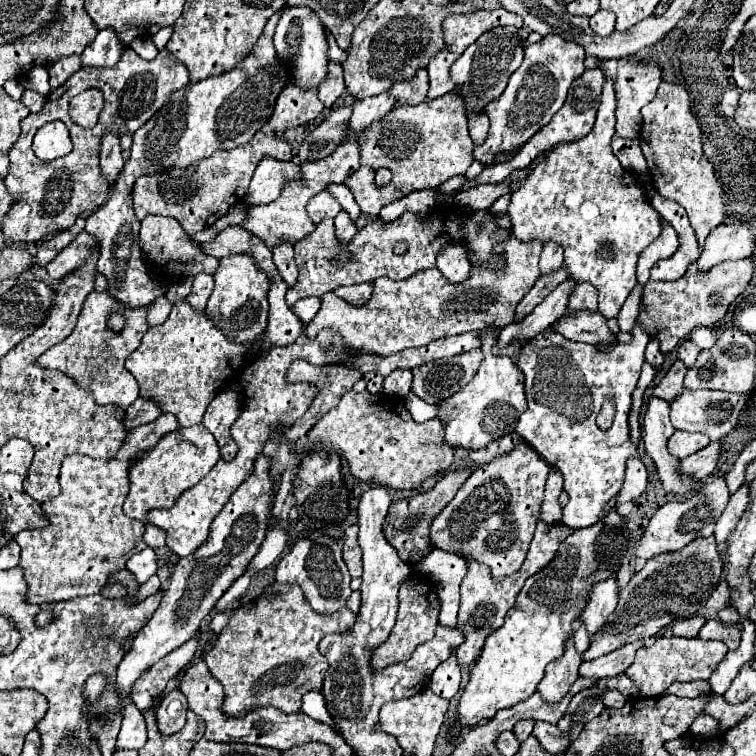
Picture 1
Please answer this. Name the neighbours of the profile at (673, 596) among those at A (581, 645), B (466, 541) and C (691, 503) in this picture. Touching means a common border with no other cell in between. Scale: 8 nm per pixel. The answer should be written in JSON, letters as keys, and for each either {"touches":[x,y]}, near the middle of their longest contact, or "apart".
{"A":{"touches":[588,646]},"B":"apart","C":{"touches":[682,548]}}

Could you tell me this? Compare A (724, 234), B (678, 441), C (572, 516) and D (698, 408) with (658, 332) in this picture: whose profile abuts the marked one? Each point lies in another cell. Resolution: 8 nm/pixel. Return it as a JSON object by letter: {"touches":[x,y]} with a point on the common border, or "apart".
{"A":{"touches":[718,264]},"B":"apart","C":{"touches":[643,330]},"D":"apart"}

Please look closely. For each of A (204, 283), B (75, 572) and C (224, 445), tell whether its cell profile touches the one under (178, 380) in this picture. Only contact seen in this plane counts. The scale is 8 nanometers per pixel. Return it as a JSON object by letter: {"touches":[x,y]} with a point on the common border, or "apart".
{"A":{"touches":[193,307]},"B":{"touches":[158,417]},"C":{"touches":[210,402]}}

